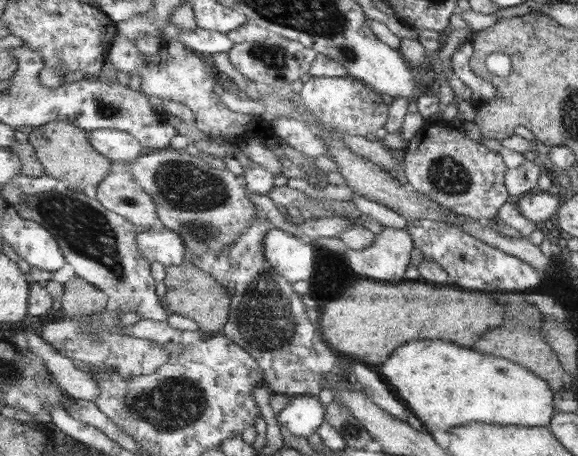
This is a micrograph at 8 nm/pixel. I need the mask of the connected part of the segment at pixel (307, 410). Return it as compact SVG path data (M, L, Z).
M315 395L289 398L288 405L280 411L277 420L291 434L307 438L319 430L326 421L325 405Z

